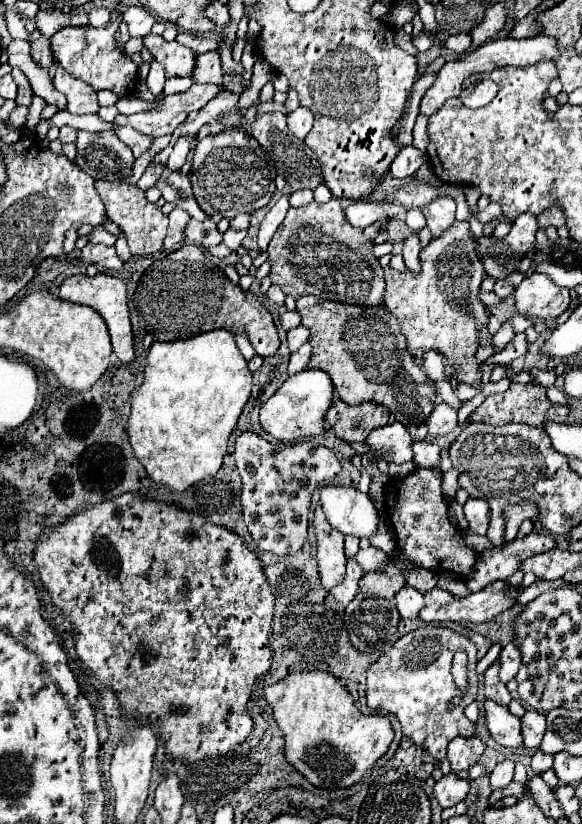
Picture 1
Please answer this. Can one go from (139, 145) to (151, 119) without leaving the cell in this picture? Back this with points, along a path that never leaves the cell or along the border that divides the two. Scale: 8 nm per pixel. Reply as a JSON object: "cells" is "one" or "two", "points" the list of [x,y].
{"cells":"two","points":[[114,126],[133,127],[133,129],[136,129],[137,131],[139,131],[139,133],[154,136],[155,138]]}

